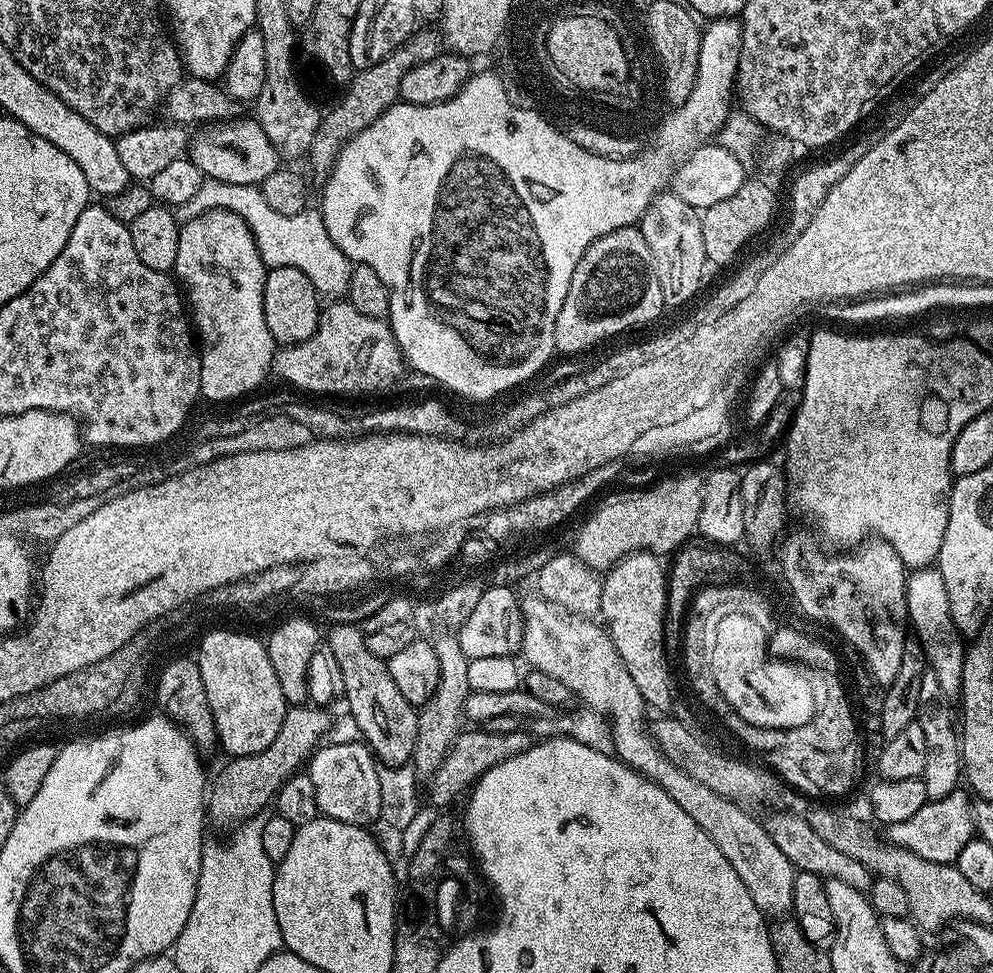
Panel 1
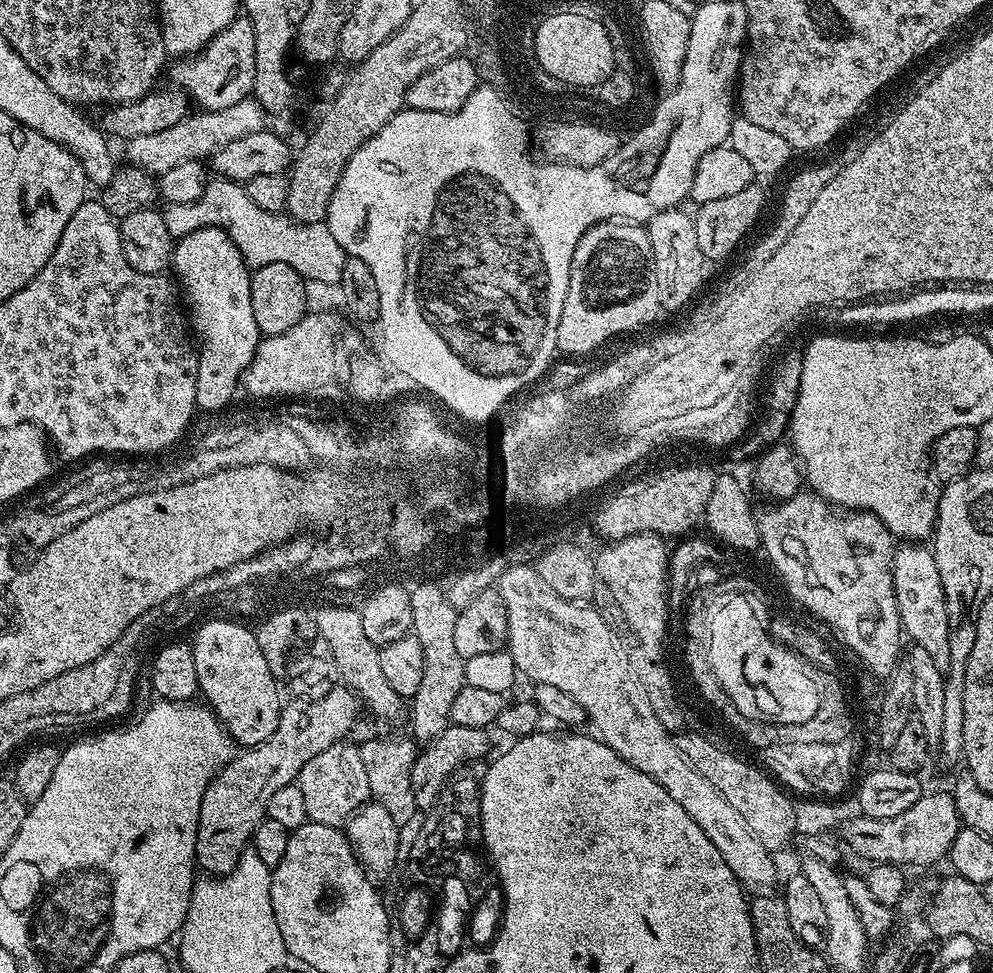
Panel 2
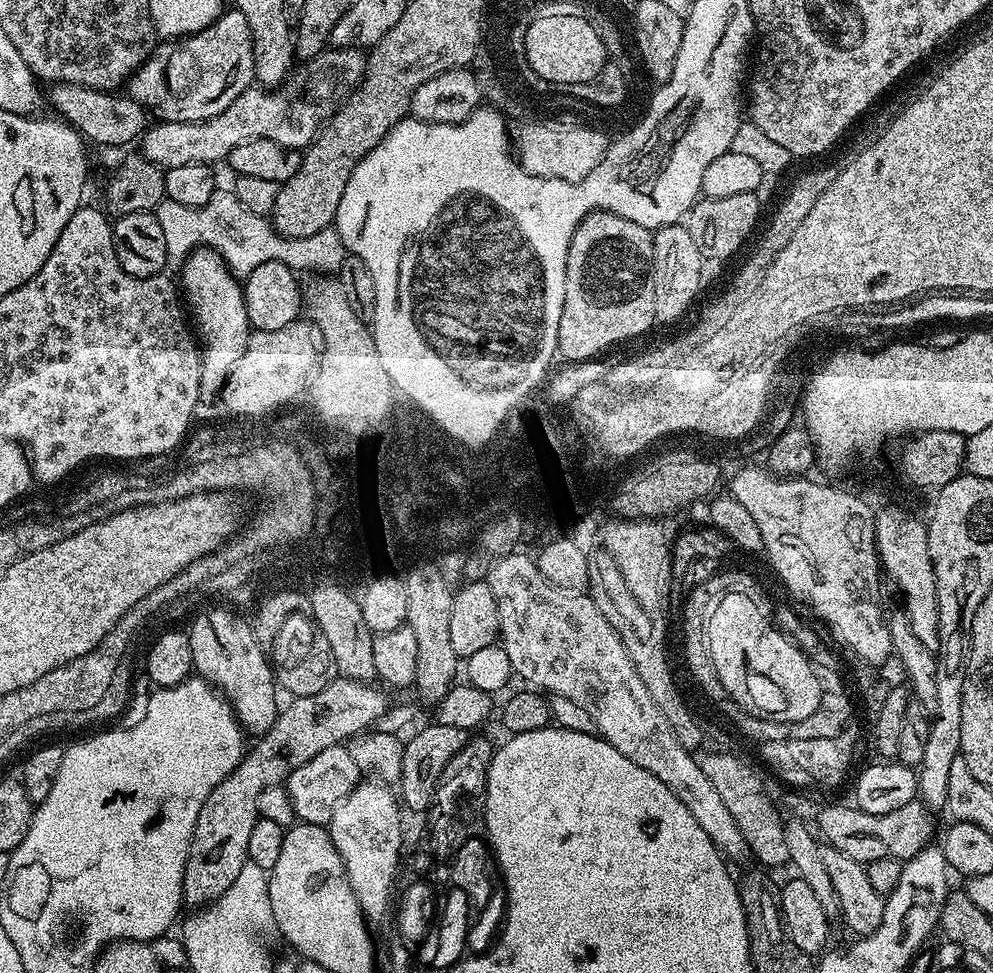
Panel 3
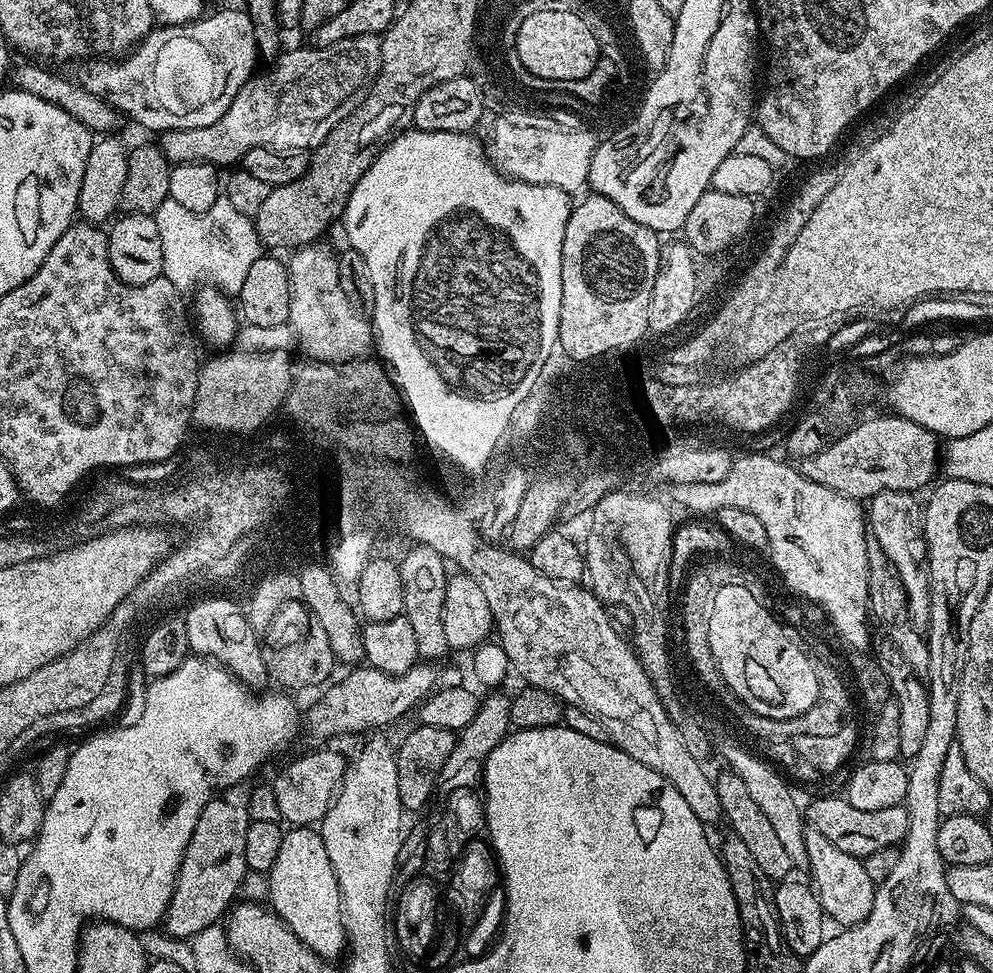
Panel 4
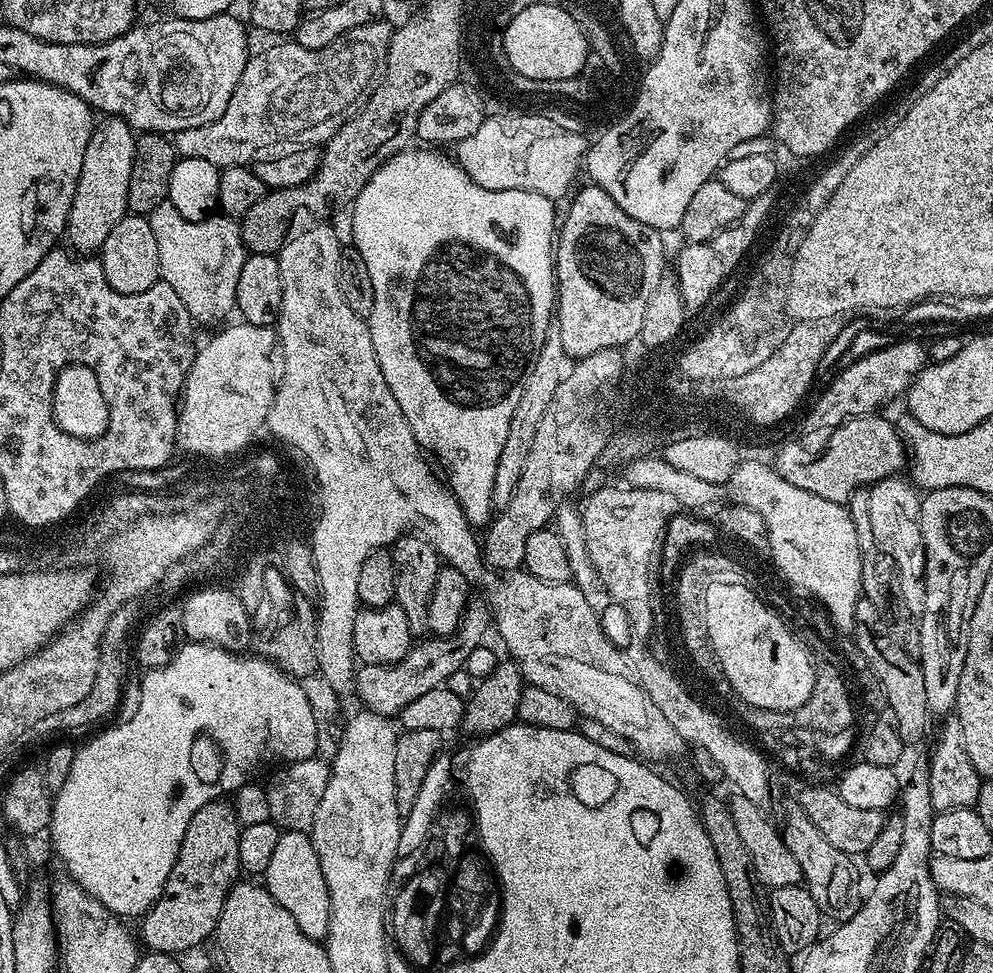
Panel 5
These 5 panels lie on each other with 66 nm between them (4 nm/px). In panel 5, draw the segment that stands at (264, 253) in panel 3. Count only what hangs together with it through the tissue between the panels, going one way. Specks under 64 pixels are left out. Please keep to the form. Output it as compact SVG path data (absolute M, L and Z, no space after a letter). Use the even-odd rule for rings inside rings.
M167 202L149 212L147 218L150 230L154 230L154 242L158 242L160 280L169 284L174 294L182 298L182 306L186 306L193 322L197 325L212 324L228 311L231 313L236 306L238 274L242 274L246 255L239 223L223 214L190 222Z

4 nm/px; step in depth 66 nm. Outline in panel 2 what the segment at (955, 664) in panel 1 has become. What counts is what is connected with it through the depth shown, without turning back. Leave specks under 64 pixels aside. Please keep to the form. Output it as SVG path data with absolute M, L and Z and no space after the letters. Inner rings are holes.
M904 542L892 553L892 573L894 574L894 598L898 602L900 626L905 637L909 636L912 644L922 646L930 658L934 658L934 666L947 669L950 662L950 626L948 625L948 607L942 590L942 578L938 574L938 562L934 562L931 547L920 542Z

